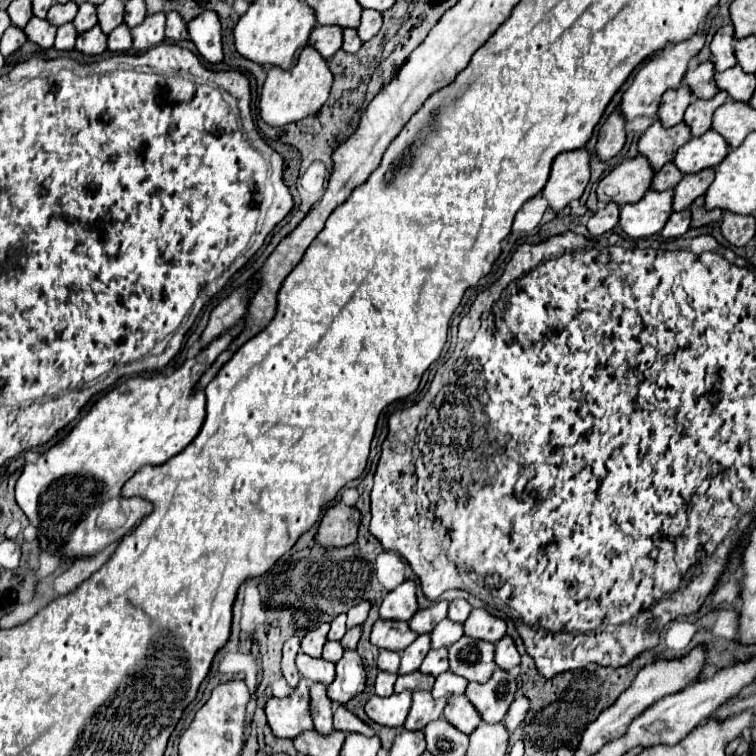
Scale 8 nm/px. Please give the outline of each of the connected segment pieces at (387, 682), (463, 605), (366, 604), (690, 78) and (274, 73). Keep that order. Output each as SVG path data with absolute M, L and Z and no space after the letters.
M378 671L378 677L376 677L376 689L374 693L380 695L380 697L388 697L394 693L394 681L396 681L396 673L382 673Z
M454 599L454 601L450 603L448 617L450 617L452 621L460 621L460 623L464 623L464 621L468 619L470 611L472 611L472 607L470 607L470 603L468 603L466 599Z
M362 601L362 603L354 605L354 607L348 611L348 621L346 621L346 625L348 625L348 627L362 625L362 623L366 621L366 617L368 617L370 607L372 607L372 603L370 603L370 601Z
M706 61L706 63L698 63L696 67L690 67L686 71L686 83L690 85L692 93L700 99L712 99L720 89L714 85L714 63Z
M308 45L300 53L298 63L290 73L284 69L278 69L278 67L272 67L268 71L268 77L262 87L262 95L260 95L260 117L268 125L274 125L274 127L282 127L286 123L300 121L300 119L320 111L320 107L326 103L326 99L330 95L332 83L334 83L334 75L328 67L328 61L312 45Z

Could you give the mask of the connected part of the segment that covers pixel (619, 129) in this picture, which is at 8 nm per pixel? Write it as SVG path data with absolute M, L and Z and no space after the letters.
M618 109L606 119L606 123L600 127L598 143L596 143L596 157L600 161L608 161L614 155L622 151L626 143L626 131L624 131L624 119L618 113Z

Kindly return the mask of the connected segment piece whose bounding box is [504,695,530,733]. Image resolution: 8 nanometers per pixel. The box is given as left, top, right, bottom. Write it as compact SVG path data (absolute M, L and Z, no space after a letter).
M526 695L516 697L516 701L510 705L510 711L504 717L504 725L508 727L508 731L512 733L516 727L520 727L520 723L526 719L530 709L530 699Z

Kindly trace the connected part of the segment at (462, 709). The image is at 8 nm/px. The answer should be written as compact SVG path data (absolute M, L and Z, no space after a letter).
M466 695L450 697L446 703L446 709L444 709L444 717L454 727L458 727L460 731L464 731L468 735L482 723L482 717L478 717L478 711L474 709L474 705L470 705Z

